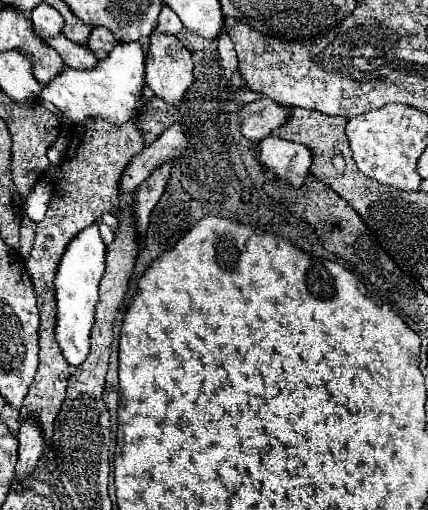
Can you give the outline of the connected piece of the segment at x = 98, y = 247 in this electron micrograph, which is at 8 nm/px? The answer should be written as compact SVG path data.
M100 223L100 231L98 231L98 225L90 225L82 233L78 233L78 237L74 237L74 241L70 241L70 245L58 265L58 273L56 273L56 281L54 281L56 305L58 305L56 339L58 339L58 345L62 349L66 361L72 367L78 367L90 353L90 331L92 331L94 319L96 319L98 287L100 287L100 279L106 269L106 245L112 245L114 239L116 239L116 235L104 223Z

